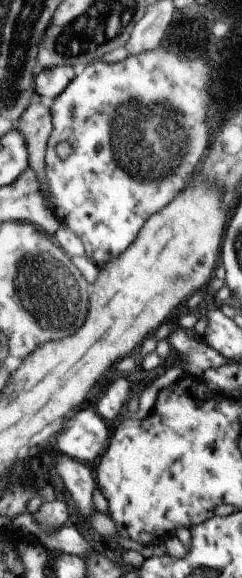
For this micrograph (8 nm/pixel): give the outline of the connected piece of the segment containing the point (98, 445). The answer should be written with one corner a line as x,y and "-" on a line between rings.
85,409
70,416
69,427
55,434
55,445
51,446
71,459
91,463
100,457
106,448
107,429
93,409

